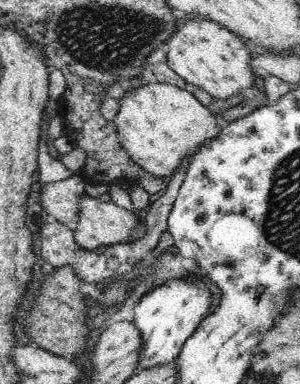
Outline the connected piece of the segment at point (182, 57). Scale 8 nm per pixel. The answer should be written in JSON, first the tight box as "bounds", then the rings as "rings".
{"bounds":[166,18,257,98],"rings":[[[183,18],[176,33],[166,42],[167,64],[185,82],[203,88],[212,98],[229,98],[239,94],[247,88],[254,86],[257,72],[251,66],[253,52],[247,48],[246,39],[232,33],[228,28],[222,27],[218,22],[203,19],[201,23],[194,22],[190,18]]]}

